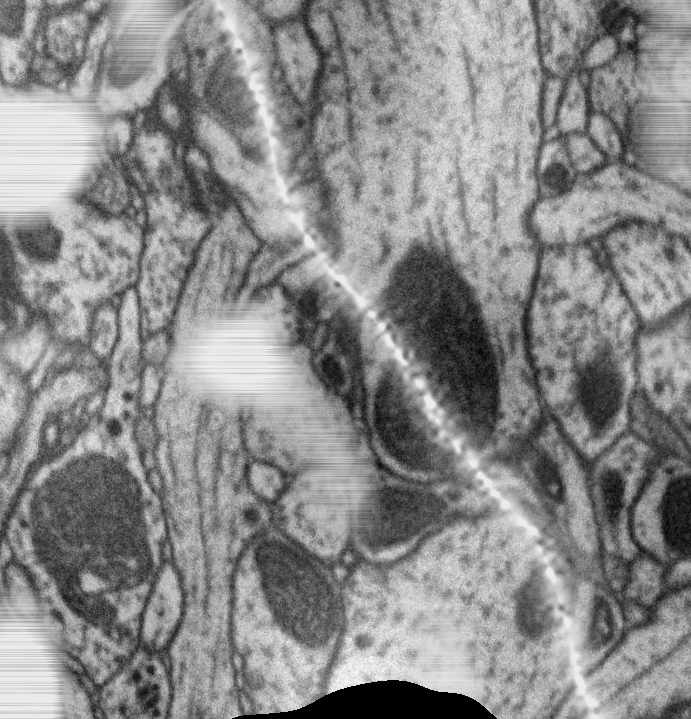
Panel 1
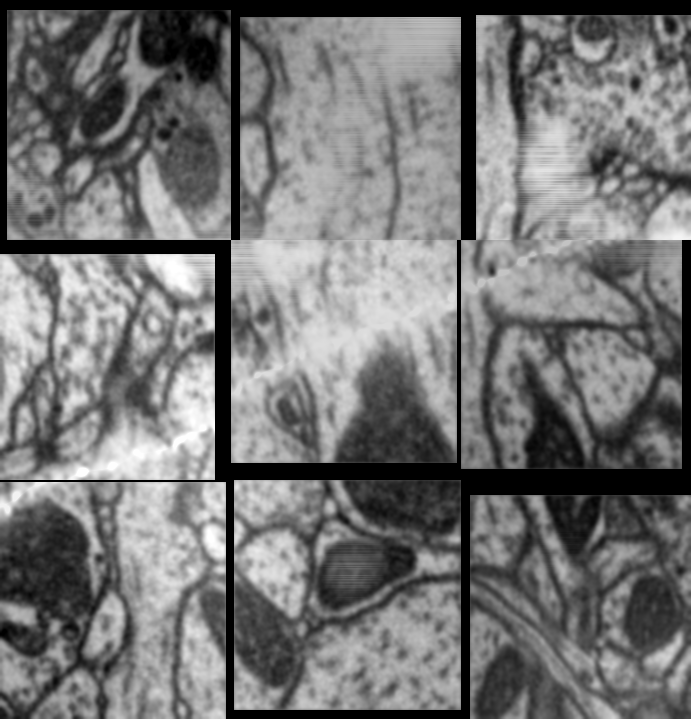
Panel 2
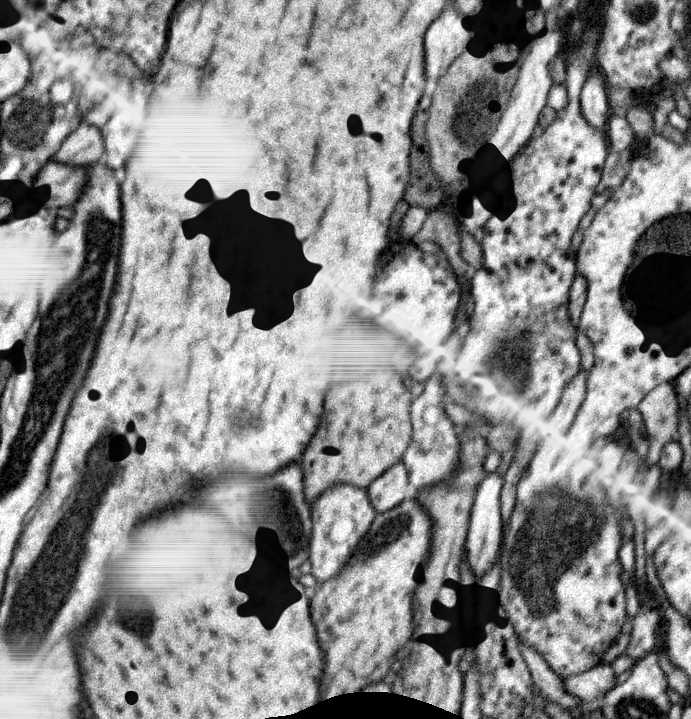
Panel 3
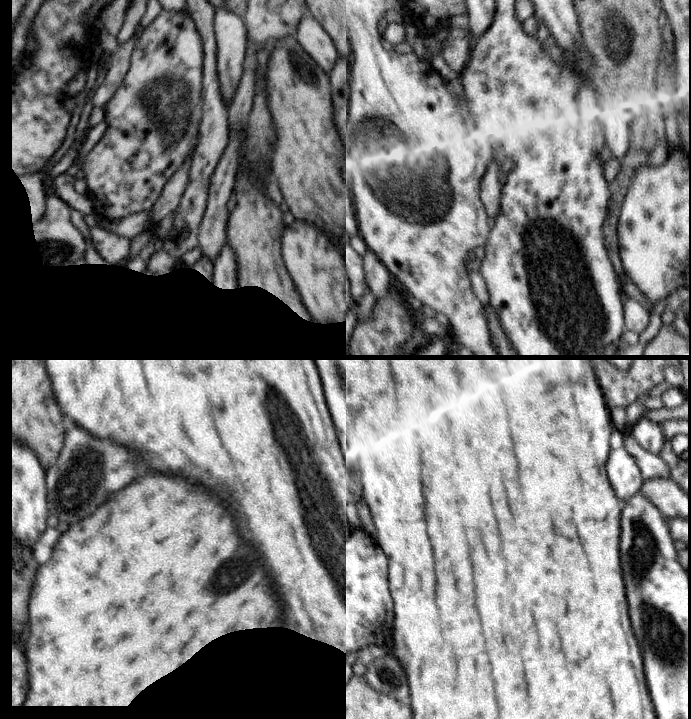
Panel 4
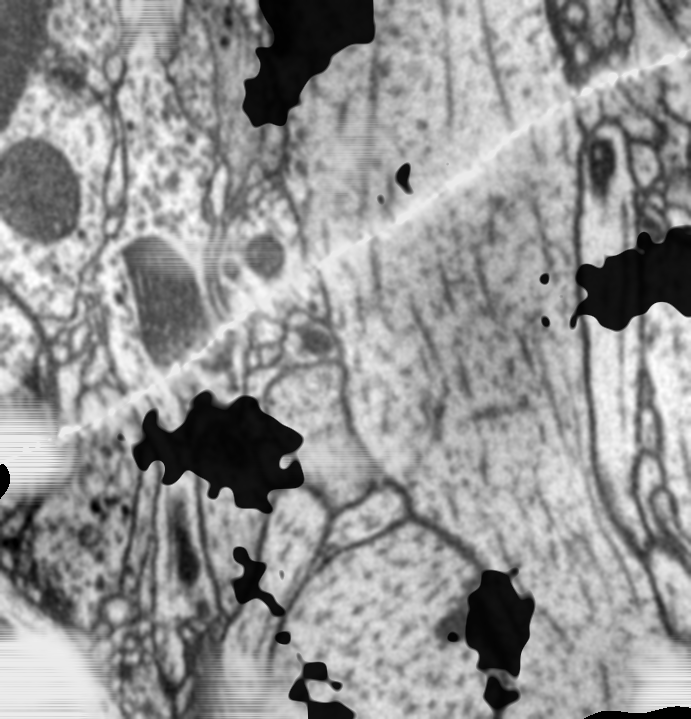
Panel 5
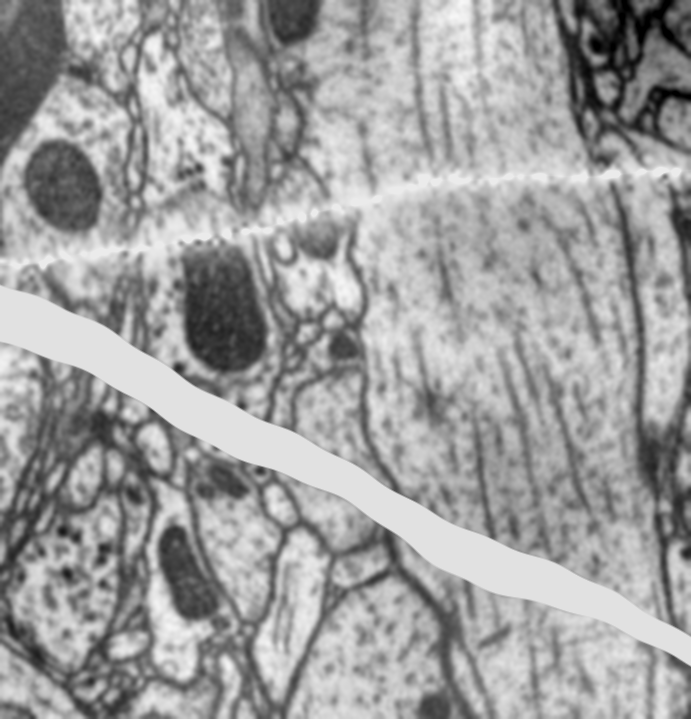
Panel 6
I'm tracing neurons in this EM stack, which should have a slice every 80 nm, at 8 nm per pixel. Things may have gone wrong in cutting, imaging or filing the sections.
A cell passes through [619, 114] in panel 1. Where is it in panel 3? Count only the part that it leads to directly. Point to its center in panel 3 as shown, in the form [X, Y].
[32, 131]

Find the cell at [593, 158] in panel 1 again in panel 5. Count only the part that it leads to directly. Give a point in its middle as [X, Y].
[643, 163]

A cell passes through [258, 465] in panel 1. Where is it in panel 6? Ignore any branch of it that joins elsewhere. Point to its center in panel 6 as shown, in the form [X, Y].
[278, 506]

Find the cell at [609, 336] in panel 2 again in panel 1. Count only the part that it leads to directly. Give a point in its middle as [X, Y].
[660, 277]

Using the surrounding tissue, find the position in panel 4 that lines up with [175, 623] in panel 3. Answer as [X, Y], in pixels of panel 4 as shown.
[199, 573]

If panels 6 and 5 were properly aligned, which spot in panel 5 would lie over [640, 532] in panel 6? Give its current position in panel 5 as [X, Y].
[611, 516]

